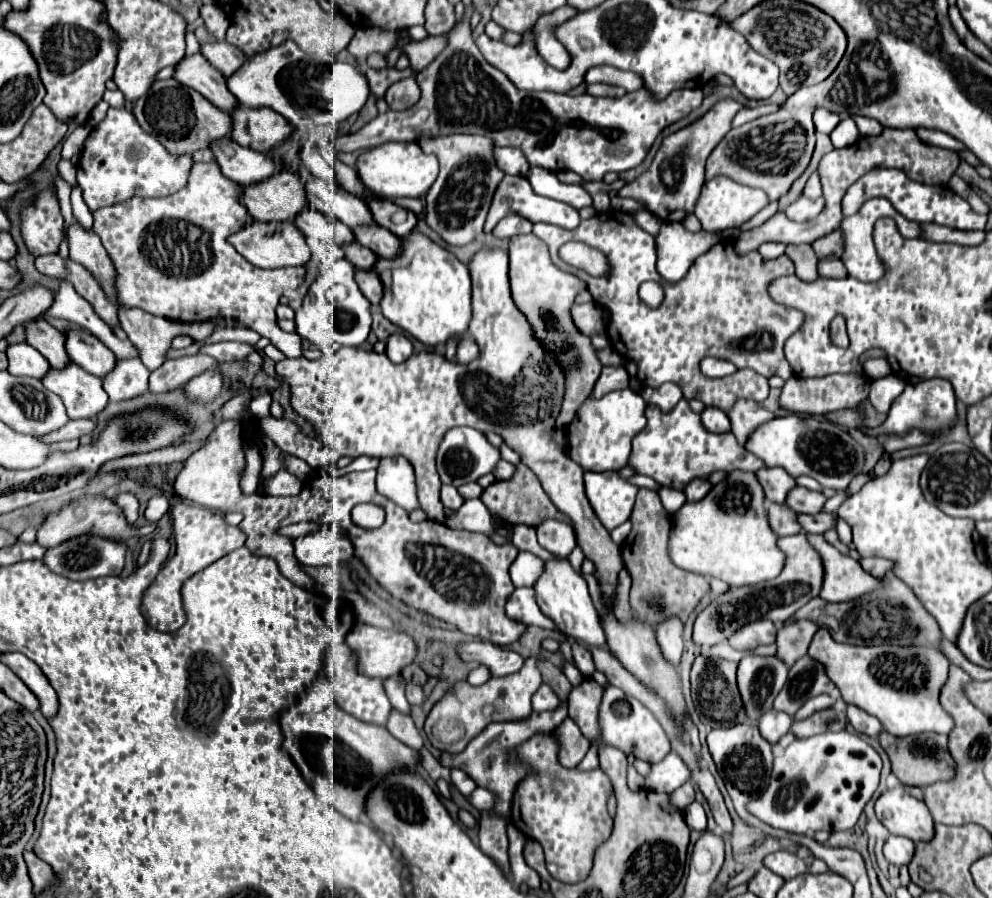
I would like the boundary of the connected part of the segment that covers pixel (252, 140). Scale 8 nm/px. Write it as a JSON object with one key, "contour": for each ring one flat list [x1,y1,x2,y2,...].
{"contour":[[240,105,232,111,232,121,232,139,242,147,260,153,274,149,294,131,282,115,276,115,276,111,266,107,250,109]]}

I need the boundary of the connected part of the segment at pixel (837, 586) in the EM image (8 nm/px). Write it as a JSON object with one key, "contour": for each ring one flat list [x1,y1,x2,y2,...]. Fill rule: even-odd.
{"contour":[[808,535,808,541,822,555,824,563,824,585,820,597,828,603,844,603,852,599,860,599,880,587,880,579,874,579,866,573,858,561,852,557,844,557,830,543,824,541,822,535]]}

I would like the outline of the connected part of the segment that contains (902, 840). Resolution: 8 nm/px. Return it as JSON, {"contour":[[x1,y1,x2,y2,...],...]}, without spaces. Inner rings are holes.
{"contour":[[890,835,884,843,884,857,892,865,908,865,914,857,914,841,900,835]]}

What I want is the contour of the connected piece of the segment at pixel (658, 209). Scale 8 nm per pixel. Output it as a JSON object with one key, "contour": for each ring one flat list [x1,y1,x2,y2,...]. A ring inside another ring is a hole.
{"contour":[[726,99,718,101,702,119,694,121,692,125,668,135,658,149,650,169,642,173,636,181,626,183,618,195,630,197,640,201,650,213,660,217,662,221,684,221,686,215,694,213,694,207,700,199,700,191,704,187,704,163,712,149,724,139,730,131,732,117,742,109,740,103]]}

